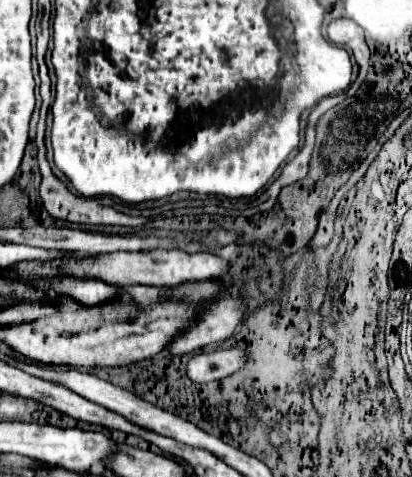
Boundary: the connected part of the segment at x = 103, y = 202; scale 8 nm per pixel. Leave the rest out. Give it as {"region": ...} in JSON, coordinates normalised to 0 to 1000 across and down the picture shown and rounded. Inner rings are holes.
{"region":[[[92,75],[87,92],[87,124],[95,138],[95,161],[97,161],[97,199],[102,201],[102,220],[97,229],[95,254],[87,270],[87,287],[83,298],[90,306],[90,340],[95,348],[97,365],[102,365],[102,386],[97,386],[97,415],[102,415],[102,428],[107,436],[121,444],[121,453],[131,457],[146,457],[146,461],[165,461],[165,465],[189,465],[189,470],[218,470],[218,472],[272,472],[286,470],[286,474],[308,474],[308,476],[340,476],[352,472],[364,459],[345,453],[318,453],[308,449],[289,449],[289,442],[272,432],[272,419],[262,411],[238,411],[238,415],[204,415],[204,411],[184,411],[175,407],[155,386],[150,377],[141,377],[112,335],[112,306],[107,298],[107,283],[112,270],[112,252],[117,235],[124,226],[124,220],[131,212],[124,199],[124,168],[117,155],[117,140],[109,130],[109,113],[92,113]],[[165,398],[165,403],[160,403]],[[277,453],[279,465],[277,468]]]}

